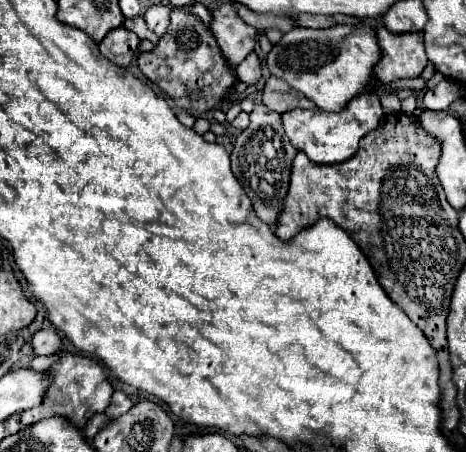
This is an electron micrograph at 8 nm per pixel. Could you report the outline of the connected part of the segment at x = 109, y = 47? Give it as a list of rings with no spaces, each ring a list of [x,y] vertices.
[[[120,26],[114,32],[108,32],[108,36],[100,42],[100,52],[116,66],[126,68],[138,50],[138,44],[140,44],[138,36],[126,30],[124,26]]]

